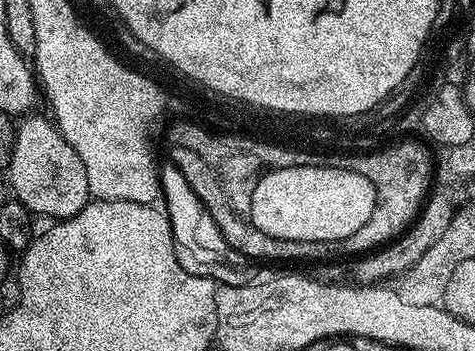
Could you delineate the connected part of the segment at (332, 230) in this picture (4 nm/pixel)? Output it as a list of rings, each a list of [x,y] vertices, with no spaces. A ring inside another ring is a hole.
[[[298,166],[263,172],[252,191],[248,220],[264,235],[289,241],[339,241],[372,219],[376,191],[364,175],[336,166]]]

